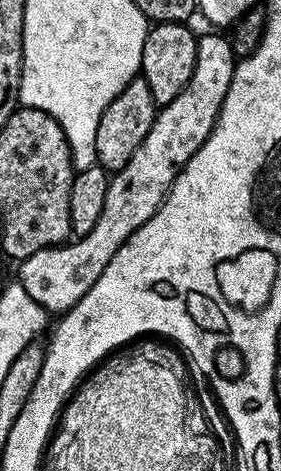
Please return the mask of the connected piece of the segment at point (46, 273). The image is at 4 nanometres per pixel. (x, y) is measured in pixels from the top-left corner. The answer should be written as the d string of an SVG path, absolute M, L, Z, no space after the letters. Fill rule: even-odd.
M202 35L198 39L195 70L187 86L170 104L160 109L157 121L151 126L141 148L131 154L131 162L127 162L123 170L112 173L107 202L103 202L103 214L99 214L95 230L86 236L76 237L72 242L58 244L56 248L35 250L35 254L20 261L19 283L46 313L70 312L81 301L83 294L99 282L99 274L107 270L107 262L115 258L119 246L123 246L131 234L139 231L157 213L181 167L212 134L217 115L227 98L235 67L232 43L221 37L224 35L213 35L217 36Z

